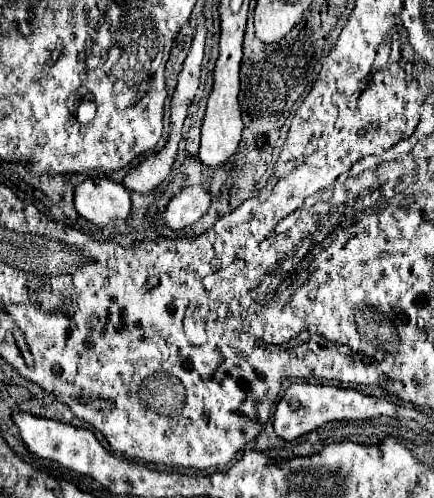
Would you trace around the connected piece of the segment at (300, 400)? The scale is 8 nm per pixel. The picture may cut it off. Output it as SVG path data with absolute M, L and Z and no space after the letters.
M297 383L297 385L291 385L291 387L285 391L283 399L279 401L279 405L277 405L277 409L275 409L275 415L273 415L273 425L275 425L275 433L277 433L281 439L285 439L285 441L293 441L293 439L301 437L303 433L309 433L311 429L317 429L317 427L321 427L321 425L325 425L325 423L329 423L329 421L341 421L341 419L347 419L347 421L357 421L357 419L373 419L373 417L379 417L379 415L389 415L389 417L395 417L397 407L403 406L393 405L393 403L389 403L389 401L385 401L385 399L379 399L379 397L363 395L363 393L361 393L361 391L357 391L357 389L341 389L341 387L335 387L335 385L311 385L311 383Z

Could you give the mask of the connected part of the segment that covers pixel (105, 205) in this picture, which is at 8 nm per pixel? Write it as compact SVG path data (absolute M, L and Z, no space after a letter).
M85 179L75 191L75 209L97 227L113 225L131 213L129 191L111 179Z

